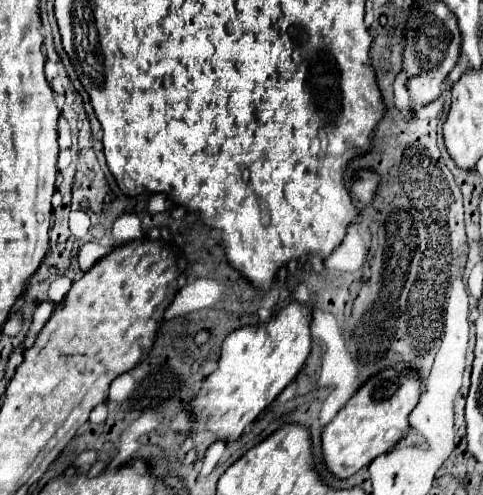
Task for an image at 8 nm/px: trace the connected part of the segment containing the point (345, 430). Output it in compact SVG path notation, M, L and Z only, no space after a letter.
M384 369L368 379L322 429L322 457L326 469L338 479L348 479L378 455L388 453L408 429L408 415L418 399L420 381L410 379L404 371Z

